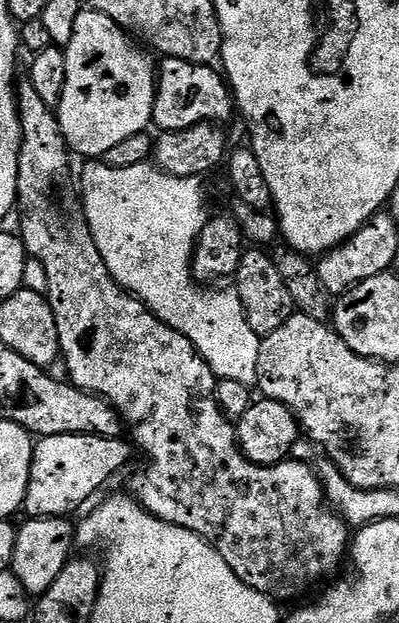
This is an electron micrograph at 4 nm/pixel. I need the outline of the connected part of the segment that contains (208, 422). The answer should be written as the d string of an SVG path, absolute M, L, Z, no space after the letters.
M22 81L22 84L20 83L16 87L18 120L20 121L20 137L22 138L20 141L20 153L18 154L16 219L18 215L19 228L17 227L17 230L20 232L23 245L26 247L27 256L33 262L40 264L46 274L48 286L44 294L52 305L52 317L56 317L58 350L61 362L63 364L66 362L66 371L70 374L67 375L69 382L73 383L81 391L87 391L89 395L100 395L102 398L107 399L118 410L123 424L127 428L134 427L133 446L139 452L142 450L150 458L150 464L147 465L146 471L140 472L134 479L135 492L133 491L133 494L138 502L146 508L146 512L149 515L155 515L160 521L171 523L172 525L180 525L184 529L196 533L204 542L212 545L212 549L216 549L216 553L220 553L220 557L224 557L224 561L228 561L228 569L232 569L232 573L236 573L236 577L240 577L240 581L244 581L252 589L270 596L275 601L294 599L297 595L302 595L305 591L312 590L317 583L322 583L325 579L331 578L330 580L333 580L339 574L337 571L341 569L342 562L344 564L347 562L348 548L352 542L352 531L346 528L345 521L336 512L329 511L326 508L326 495L322 492L321 481L314 476L313 469L306 463L283 461L275 463L272 467L261 467L259 463L250 462L250 458L243 453L242 447L238 444L238 433L235 424L227 419L225 413L220 409L220 405L214 399L214 390L218 388L218 379L214 374L214 370L203 361L200 353L192 345L192 341L188 341L188 337L184 337L184 333L164 325L164 321L157 319L147 309L142 300L137 299L135 295L131 295L129 291L125 291L114 280L108 265L104 265L104 261L100 257L100 249L92 237L90 226L86 224L85 218L79 212L77 215L70 207L61 207L53 199L53 195L58 191L58 186L65 181L66 174L70 171L72 152L66 143L66 138L62 135L60 121L55 108L44 105L44 101L36 94L36 89L32 89L30 82Z

